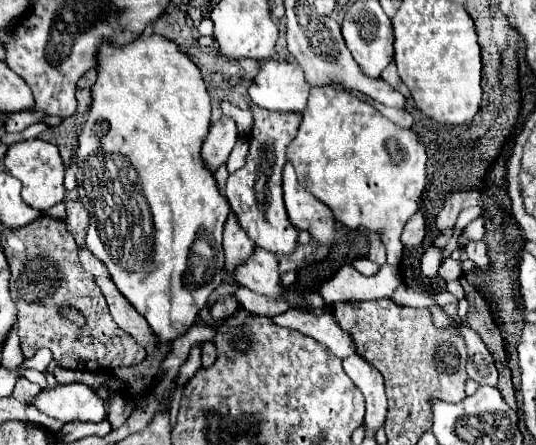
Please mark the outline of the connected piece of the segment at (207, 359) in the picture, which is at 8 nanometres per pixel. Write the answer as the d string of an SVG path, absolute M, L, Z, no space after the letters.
M211 341L201 343L201 359L203 359L203 367L209 367L215 361L215 345Z

